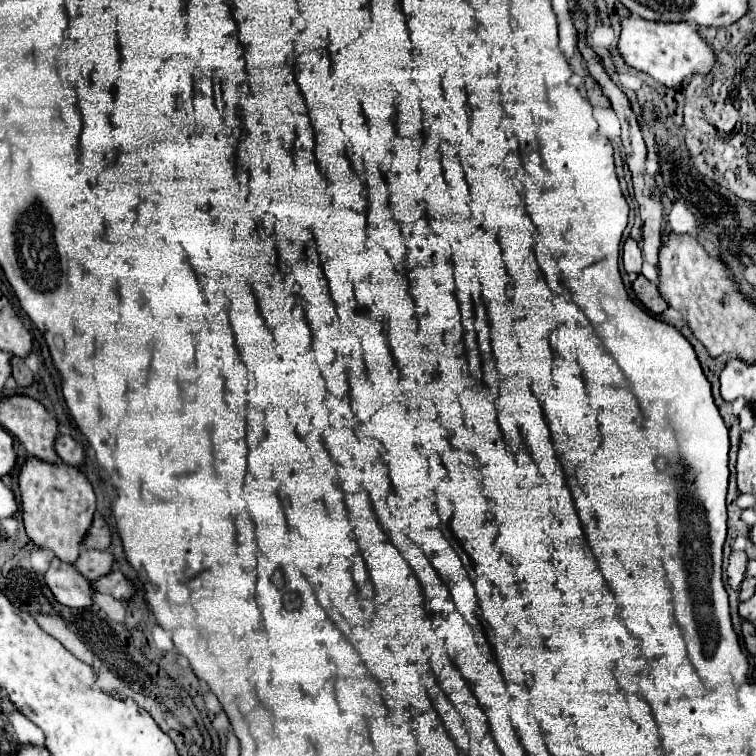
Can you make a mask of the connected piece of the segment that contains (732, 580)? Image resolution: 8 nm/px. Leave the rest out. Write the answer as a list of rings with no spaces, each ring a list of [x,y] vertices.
[[[732,552],[732,556],[728,558],[728,568],[726,568],[726,574],[728,574],[728,584],[732,590],[740,590],[740,582],[744,578],[744,572],[746,572],[746,564],[748,564],[748,558],[746,558],[746,552]]]

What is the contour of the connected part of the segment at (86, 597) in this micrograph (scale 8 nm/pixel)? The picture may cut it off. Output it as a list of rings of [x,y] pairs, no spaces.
[[[52,558],[48,570],[44,572],[44,582],[60,604],[66,604],[72,608],[90,608],[92,606],[90,582],[86,578],[82,578],[72,564]]]

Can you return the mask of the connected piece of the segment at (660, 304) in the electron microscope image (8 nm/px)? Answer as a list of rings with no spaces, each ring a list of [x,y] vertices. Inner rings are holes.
[[[642,274],[634,280],[632,290],[634,290],[634,294],[638,296],[638,300],[640,300],[650,312],[654,312],[654,314],[662,314],[662,312],[668,308],[668,304],[662,300],[658,288],[656,288],[650,280],[646,280]]]

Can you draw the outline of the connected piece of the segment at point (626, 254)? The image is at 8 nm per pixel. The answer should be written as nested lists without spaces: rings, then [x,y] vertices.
[[[628,238],[624,242],[624,248],[622,248],[622,264],[624,264],[624,270],[630,274],[640,274],[640,268],[642,268],[642,252],[638,248],[638,244]]]

